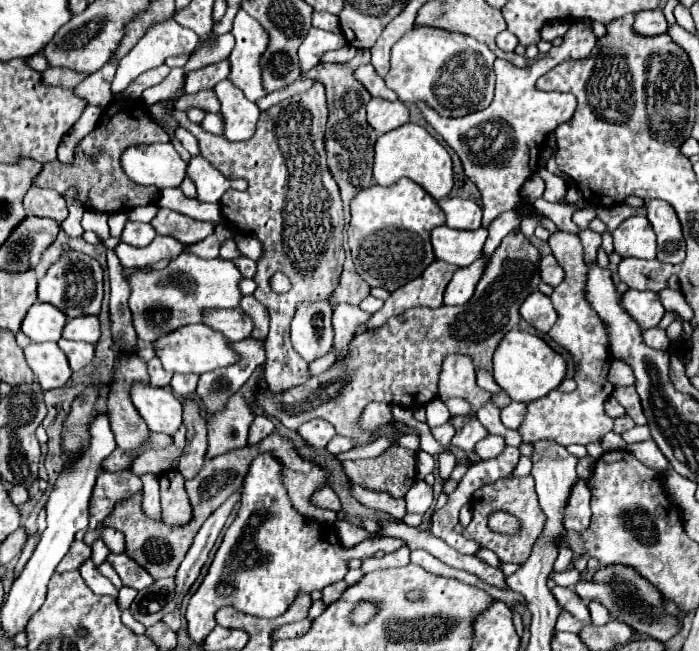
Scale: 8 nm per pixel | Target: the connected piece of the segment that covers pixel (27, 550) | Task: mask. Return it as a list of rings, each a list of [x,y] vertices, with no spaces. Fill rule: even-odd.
[[[33,535],[29,536],[30,538],[27,539],[27,542],[21,552],[20,557],[18,558],[16,568],[14,568],[14,576],[19,576],[20,572],[22,572],[24,566],[32,556],[36,545],[39,541],[39,536]]]

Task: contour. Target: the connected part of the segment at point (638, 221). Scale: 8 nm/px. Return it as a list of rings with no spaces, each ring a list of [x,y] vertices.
[[[632,216],[624,220],[614,232],[614,252],[622,258],[656,258],[656,234],[646,216]]]

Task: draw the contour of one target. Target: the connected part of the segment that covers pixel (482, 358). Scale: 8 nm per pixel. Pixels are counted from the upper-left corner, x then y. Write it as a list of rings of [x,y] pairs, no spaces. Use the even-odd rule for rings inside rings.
[[[512,230],[492,256],[492,262],[480,278],[474,296],[462,306],[440,306],[440,308],[412,308],[404,314],[390,318],[382,328],[366,330],[352,340],[348,354],[336,360],[326,372],[316,378],[308,378],[306,384],[296,386],[288,392],[272,396],[262,382],[256,394],[256,406],[266,416],[278,418],[286,428],[298,430],[300,424],[312,418],[324,418],[334,424],[340,436],[348,436],[366,444],[374,436],[392,434],[392,426],[384,426],[374,434],[366,434],[358,428],[358,416],[366,404],[380,400],[402,408],[418,410],[438,396],[440,366],[448,354],[470,356],[476,370],[492,372],[492,356],[506,332],[520,322],[520,304],[526,292],[532,294],[540,284],[540,252],[520,232]]]

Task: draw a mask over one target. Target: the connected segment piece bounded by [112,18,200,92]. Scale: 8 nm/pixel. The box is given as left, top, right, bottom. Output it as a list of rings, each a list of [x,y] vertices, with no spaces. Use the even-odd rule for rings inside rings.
[[[174,18],[166,20],[164,24],[156,24],[152,28],[148,28],[148,32],[144,34],[144,38],[140,38],[140,42],[120,60],[120,66],[118,66],[118,72],[116,72],[116,78],[112,82],[112,92],[120,92],[128,86],[128,82],[132,82],[138,74],[150,70],[150,68],[156,68],[160,64],[164,64],[164,60],[168,56],[176,56],[176,54],[184,54],[184,52],[192,52],[196,46],[198,46],[198,34],[180,26]]]

